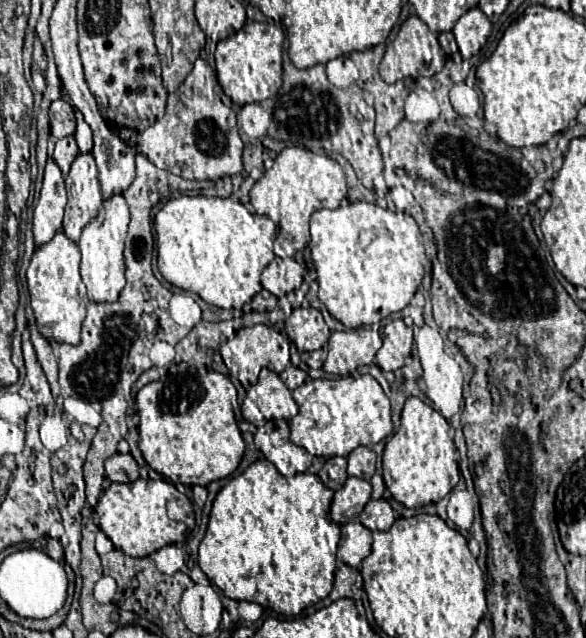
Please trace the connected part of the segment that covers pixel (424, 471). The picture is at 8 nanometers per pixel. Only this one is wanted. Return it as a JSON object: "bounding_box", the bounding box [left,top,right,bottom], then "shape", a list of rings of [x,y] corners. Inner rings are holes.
{"bounding_box":[384,398,458,508],"shape":[[[408,398],[402,410],[402,424],[384,448],[384,482],[394,500],[406,508],[420,508],[442,500],[458,484],[456,446],[448,436],[446,418],[420,398]]]}

